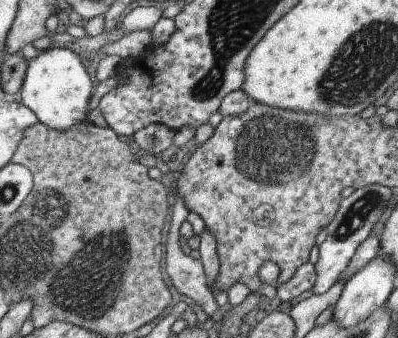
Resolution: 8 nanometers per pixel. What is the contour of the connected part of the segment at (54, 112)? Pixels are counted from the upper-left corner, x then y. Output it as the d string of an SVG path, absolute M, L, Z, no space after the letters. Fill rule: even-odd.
M52 47L26 60L20 88L21 104L27 107L47 128L63 132L86 119L86 102L95 82L85 70L78 54L68 48Z

